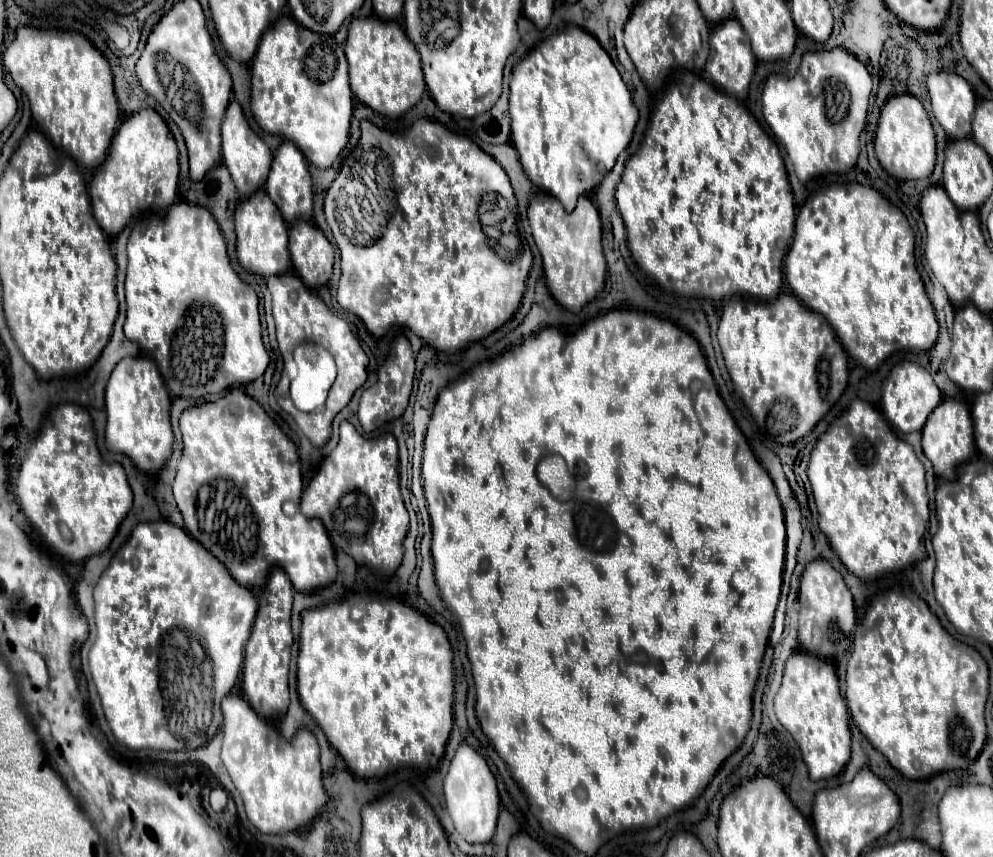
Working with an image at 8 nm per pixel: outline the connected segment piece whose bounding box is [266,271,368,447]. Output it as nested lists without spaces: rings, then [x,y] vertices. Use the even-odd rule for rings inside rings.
[[[288,271],[284,275],[276,275],[276,277],[270,277],[266,281],[270,293],[272,293],[272,315],[274,315],[274,323],[276,323],[276,339],[278,339],[278,345],[280,345],[280,351],[282,351],[282,357],[284,357],[284,371],[282,371],[282,379],[276,387],[276,401],[278,405],[288,413],[292,415],[292,419],[296,421],[296,425],[302,429],[302,433],[310,439],[310,443],[314,447],[322,447],[326,445],[326,441],[330,439],[332,435],[332,421],[334,417],[348,405],[348,401],[352,399],[354,391],[358,387],[362,387],[368,379],[368,357],[366,353],[362,351],[360,343],[356,341],[356,337],[352,335],[348,323],[334,315],[326,305],[324,301],[314,293],[310,291],[302,279],[298,279],[296,273]],[[302,341],[312,341],[320,347],[324,347],[336,361],[338,365],[338,377],[334,381],[334,385],[330,387],[330,393],[328,393],[328,399],[324,403],[324,407],[320,411],[312,411],[312,413],[302,413],[294,407],[292,399],[290,399],[290,393],[288,393],[288,385],[290,385],[290,379],[292,379],[292,365],[296,365],[294,357],[292,357],[292,351],[296,349],[298,343]]]

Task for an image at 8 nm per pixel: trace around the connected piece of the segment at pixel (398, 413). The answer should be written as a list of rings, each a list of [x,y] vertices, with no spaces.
[[[400,335],[392,343],[392,349],[390,349],[386,363],[378,371],[378,381],[372,387],[368,387],[360,397],[358,421],[366,433],[372,433],[380,425],[402,417],[404,409],[408,407],[410,393],[412,393],[412,381],[414,381],[414,353],[412,353],[410,341],[404,335]]]

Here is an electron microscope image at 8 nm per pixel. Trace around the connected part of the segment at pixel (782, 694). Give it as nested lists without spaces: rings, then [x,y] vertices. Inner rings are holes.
[[[794,653],[786,661],[782,685],[774,697],[774,713],[798,743],[812,781],[830,779],[844,771],[852,753],[850,719],[830,661],[808,653]]]

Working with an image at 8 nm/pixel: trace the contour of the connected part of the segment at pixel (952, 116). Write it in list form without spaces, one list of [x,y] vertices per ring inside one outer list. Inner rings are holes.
[[[938,71],[928,77],[928,93],[936,121],[950,139],[970,137],[976,97],[970,85],[954,73]]]

